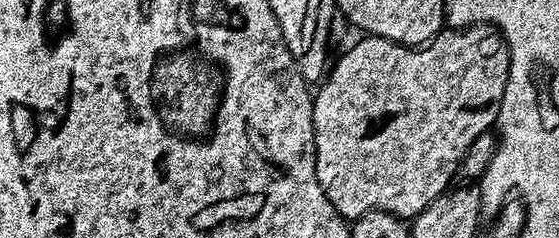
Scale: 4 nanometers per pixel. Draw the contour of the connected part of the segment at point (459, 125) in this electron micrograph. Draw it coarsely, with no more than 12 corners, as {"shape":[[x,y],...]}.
{"shape":[[490,23],[363,37],[314,92],[340,215],[414,217],[499,118]]}

